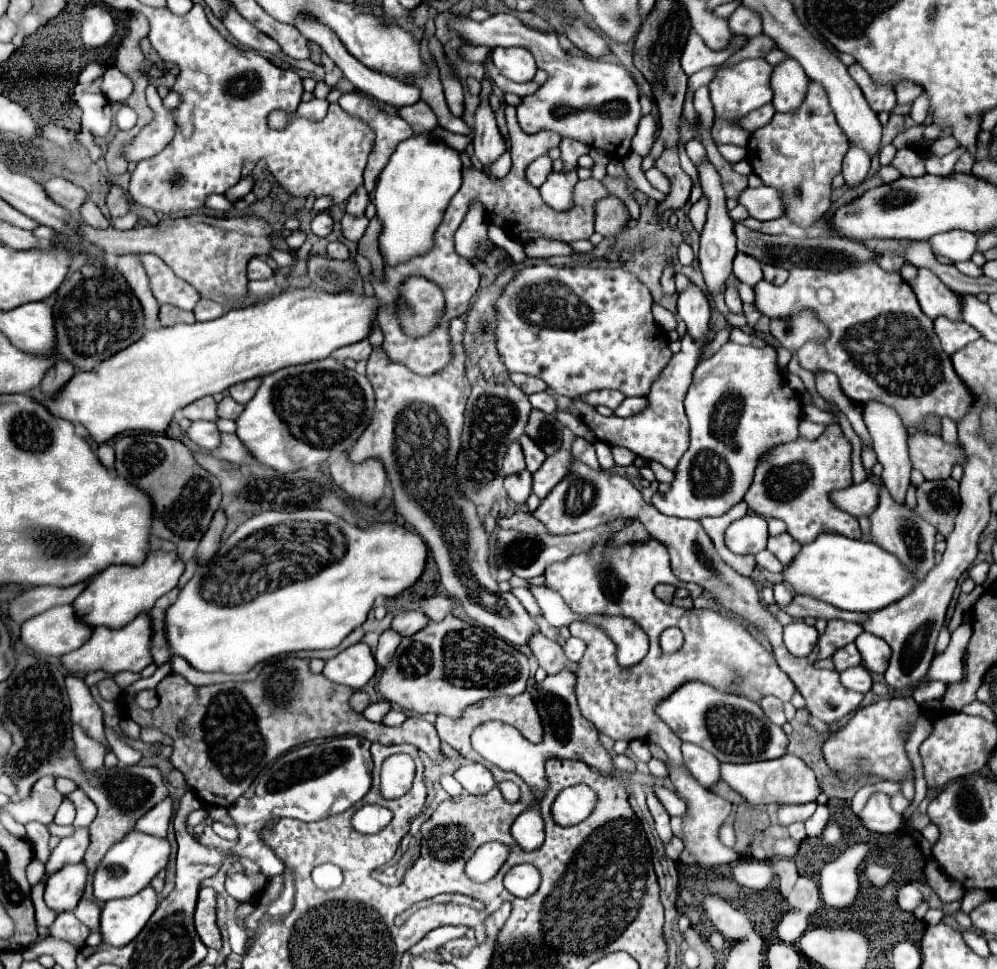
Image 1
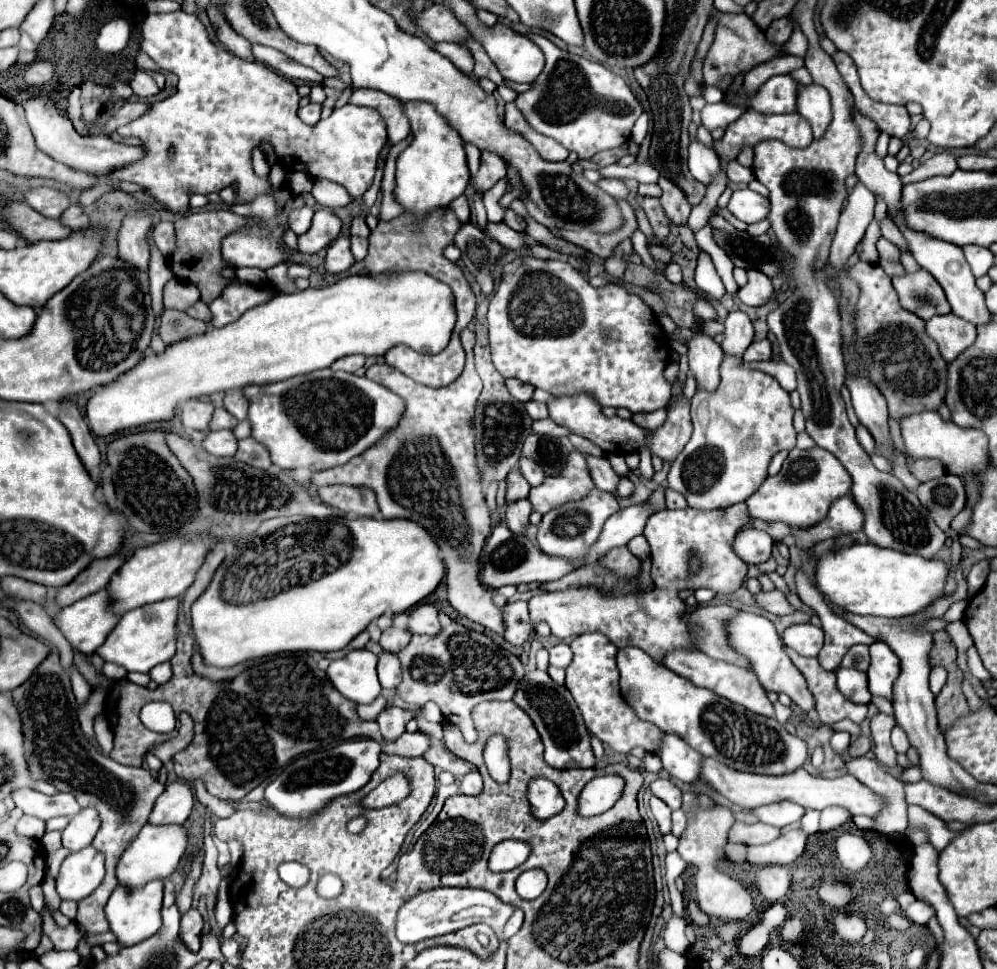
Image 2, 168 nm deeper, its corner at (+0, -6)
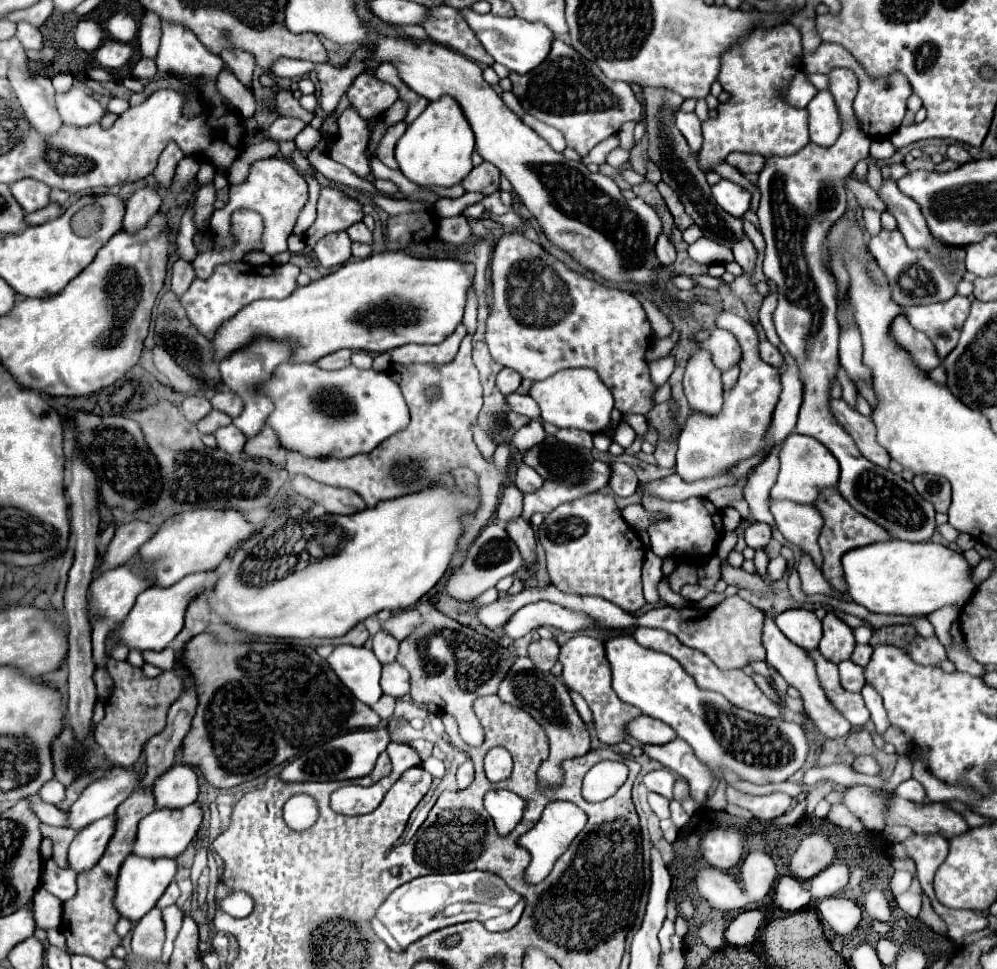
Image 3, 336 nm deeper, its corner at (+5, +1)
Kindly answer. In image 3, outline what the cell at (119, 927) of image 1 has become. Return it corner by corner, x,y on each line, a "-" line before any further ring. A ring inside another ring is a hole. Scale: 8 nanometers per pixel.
130,854
120,868
120,876
116,882
116,898
114,898
116,910
120,912
120,916
124,916
132,922
138,922
146,912
150,912
154,908
154,904
164,894
164,890
174,880
174,876
176,876
176,860
174,858
152,860
152,858

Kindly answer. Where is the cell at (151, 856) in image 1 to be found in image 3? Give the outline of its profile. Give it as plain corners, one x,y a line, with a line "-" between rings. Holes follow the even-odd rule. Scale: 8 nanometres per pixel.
192,802
190,806
178,808
178,810
158,808
140,820
138,836
136,836
132,852
146,858
162,858
162,856
176,858
186,850
190,840
196,836
200,824
202,824
202,808
198,802

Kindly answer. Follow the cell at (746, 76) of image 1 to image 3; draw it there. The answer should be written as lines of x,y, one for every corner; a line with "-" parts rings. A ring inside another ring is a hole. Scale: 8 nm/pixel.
798,72
794,76
794,80
790,82
790,86
784,94
788,104
792,104
796,108
806,108
808,102
812,100
812,96
816,96
816,88
810,84
810,80
806,78
804,72

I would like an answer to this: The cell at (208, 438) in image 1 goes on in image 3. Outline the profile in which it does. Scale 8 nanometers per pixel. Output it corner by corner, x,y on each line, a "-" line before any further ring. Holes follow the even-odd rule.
234,424
220,428
214,436
218,440
218,446
228,454
240,454
244,450
244,440
248,440

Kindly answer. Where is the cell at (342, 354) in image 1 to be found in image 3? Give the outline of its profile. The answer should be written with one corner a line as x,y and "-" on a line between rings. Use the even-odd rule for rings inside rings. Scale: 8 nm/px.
350,350
332,352
332,354
324,356
324,358
320,358
320,360
316,362
316,366
322,368
322,370
342,370
342,368
350,366
350,356
352,356

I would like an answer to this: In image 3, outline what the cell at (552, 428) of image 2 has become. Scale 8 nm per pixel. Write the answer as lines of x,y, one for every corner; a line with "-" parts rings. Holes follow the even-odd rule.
532,420
530,424
522,426
522,428
516,432
516,436
512,436
512,444
514,444
518,450
526,452
528,448
540,444
544,438
546,438
546,432
544,432
542,424
540,424
538,420

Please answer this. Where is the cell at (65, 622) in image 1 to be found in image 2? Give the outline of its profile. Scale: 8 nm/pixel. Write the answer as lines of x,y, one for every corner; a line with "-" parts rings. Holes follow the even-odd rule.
107,591
79,599
77,603
61,609
53,619
57,629
71,643
73,651
83,655
93,655
117,621
119,617
109,611

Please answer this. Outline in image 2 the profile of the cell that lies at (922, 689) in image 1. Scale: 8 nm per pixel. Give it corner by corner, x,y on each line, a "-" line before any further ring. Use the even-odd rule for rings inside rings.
933,667
933,671
931,671
931,691
933,691
933,695
939,695
945,681
947,681
947,671
943,667

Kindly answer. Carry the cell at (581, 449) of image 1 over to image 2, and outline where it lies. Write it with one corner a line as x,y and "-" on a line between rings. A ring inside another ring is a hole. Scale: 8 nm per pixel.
587,455
585,459
587,459
587,467
589,467
589,473
591,473
595,485
603,491
613,493
617,489
619,475
611,469
609,461
605,457
591,457
591,455

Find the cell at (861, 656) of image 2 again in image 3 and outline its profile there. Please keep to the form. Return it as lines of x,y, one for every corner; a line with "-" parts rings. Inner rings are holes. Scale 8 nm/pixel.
856,644
854,654
852,654
852,658
850,658
850,660
852,660
852,662
856,662
858,666
866,668
866,664
868,664
870,656
872,656
872,648
870,648
868,644

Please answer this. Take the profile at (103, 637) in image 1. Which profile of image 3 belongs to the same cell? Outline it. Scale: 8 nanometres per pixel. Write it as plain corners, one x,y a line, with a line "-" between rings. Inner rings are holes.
212,570
212,572
198,572
196,576
184,576
184,580
180,580
180,584
172,584
172,588
148,588
148,590
144,590
138,596
126,622
116,632
116,638
130,648
164,650
166,646
170,646
174,636
182,630
184,614
186,614
190,600
200,596
200,592
204,592
204,588
208,588
208,586
214,588
216,580
218,580
218,574
216,574
216,570

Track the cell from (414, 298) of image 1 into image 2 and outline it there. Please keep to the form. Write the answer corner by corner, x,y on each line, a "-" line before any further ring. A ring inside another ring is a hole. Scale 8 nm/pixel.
405,271
405,273
397,273
397,275
351,275
351,277
343,277
339,279
337,283
329,285
329,287
319,287
319,289
305,289
305,291
295,291
295,293
277,293
271,301
267,303
261,303
249,311
245,311
237,321
225,325
225,327
211,327
207,329
205,335
195,335
193,339
181,339
181,343
171,343
167,345
167,349
163,353
153,353
149,351
141,363
137,363
137,367
133,367
133,371
121,375
121,379
115,379
113,383
107,383
105,387
95,387
93,395
89,397
87,401
87,419
89,419
89,425
93,429
93,433
97,437
107,437
107,435
113,435
113,433
119,433
119,431
127,431
127,429
135,429
135,427
141,427
141,425
149,425
149,423
163,423
163,421
171,421
173,415
175,415
175,407
181,403
181,401
189,401
189,399
199,399
203,395
213,395
213,393
219,393
219,391
229,391
229,389
243,389
247,385
267,385
267,383
277,383
277,381
283,381
283,379
289,379
289,377
295,377
295,375
305,375
305,373
311,373
311,371
317,371
317,369
325,369
329,367
333,361
337,361
339,357
345,357
345,355
353,355
353,353
361,353
361,355
371,355
371,357
377,357
377,355
385,355
385,351
389,351
391,347
403,343
419,353
439,353
447,347
449,343
449,337
451,337
451,331
455,327
455,299
453,299
453,293
451,289
441,283
439,279
427,275
427,273
421,273
421,271

